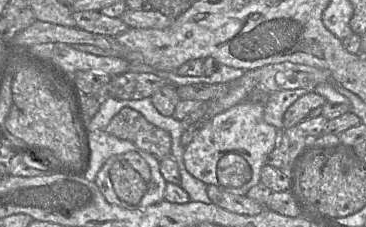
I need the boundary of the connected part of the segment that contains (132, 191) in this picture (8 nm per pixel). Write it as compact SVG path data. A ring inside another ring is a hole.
M126 160L116 161L109 175L116 195L129 205L137 206L148 189L141 175Z

